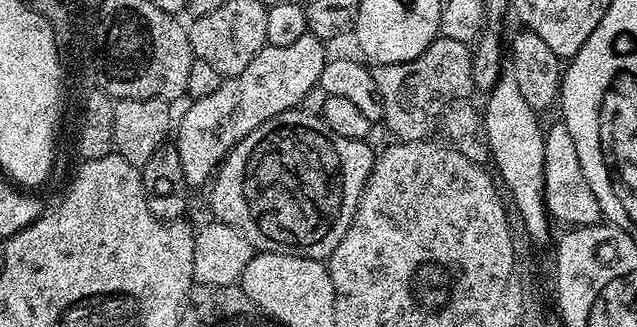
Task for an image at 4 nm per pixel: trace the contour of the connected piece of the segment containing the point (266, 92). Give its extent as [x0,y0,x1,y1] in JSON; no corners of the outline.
[175,33,327,188]

